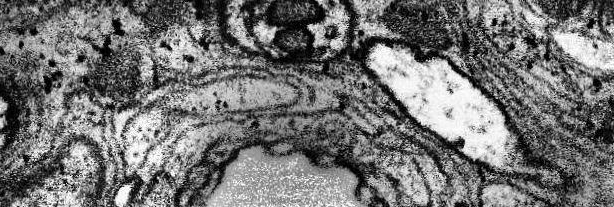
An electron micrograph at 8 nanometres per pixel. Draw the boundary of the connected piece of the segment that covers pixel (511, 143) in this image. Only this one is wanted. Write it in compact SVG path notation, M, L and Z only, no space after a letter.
M372 41L366 45L364 53L360 53L360 59L374 81L388 91L388 95L404 109L404 113L414 123L438 135L444 143L452 145L470 161L482 163L500 173L534 177L544 187L566 185L566 179L560 171L532 163L526 157L522 139L518 133L514 133L508 117L504 115L504 109L444 57L420 57L420 51L416 51L408 43Z

